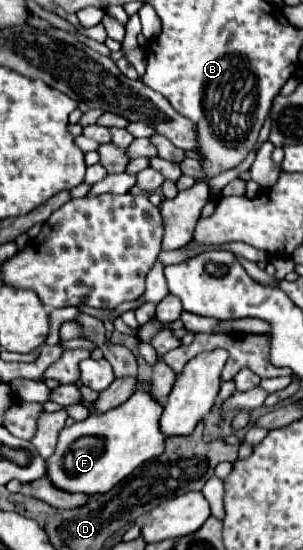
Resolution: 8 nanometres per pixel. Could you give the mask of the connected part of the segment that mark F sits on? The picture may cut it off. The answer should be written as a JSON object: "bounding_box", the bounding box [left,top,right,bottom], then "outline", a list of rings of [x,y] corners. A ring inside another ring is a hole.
{"bounding_box":[46,389,166,493],"outline":[[[136,389],[128,401],[102,415],[64,427],[58,437],[56,453],[46,461],[46,473],[52,483],[72,493],[106,493],[144,461],[164,453],[166,435],[160,429],[162,405],[152,393]]]}

